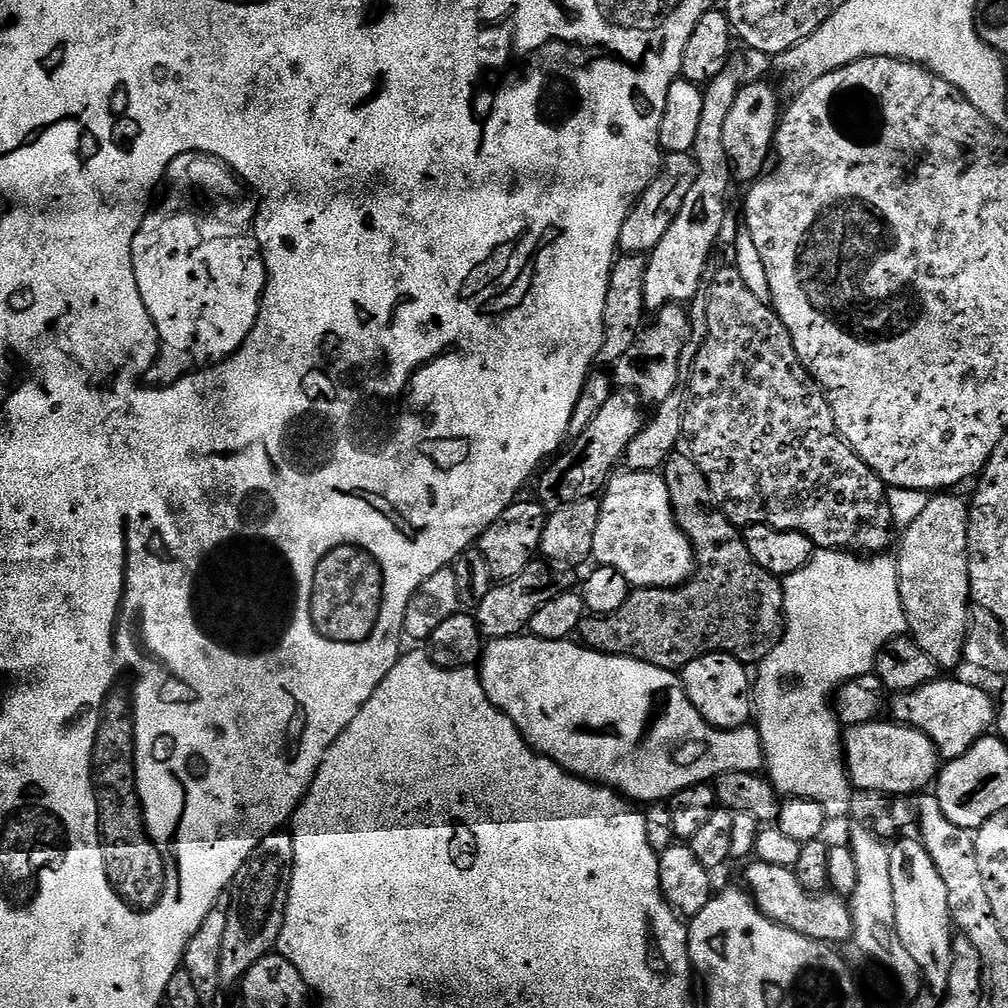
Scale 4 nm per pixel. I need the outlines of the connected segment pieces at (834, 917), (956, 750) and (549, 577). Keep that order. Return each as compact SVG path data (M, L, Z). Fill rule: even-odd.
M757 859L756 864L749 863L744 872L746 891L752 897L756 908L775 924L794 930L811 940L819 940L829 946L840 946L843 940L851 941L852 909L843 896L827 892L808 892L798 882L795 871L791 868L774 866L771 860Z
M941 678L912 691L897 693L890 702L891 716L897 723L908 724L926 733L936 744L945 761L956 760L991 731L998 718L995 699L978 686L960 680Z
M533 562L514 579L497 583L490 590L490 594L486 594L486 598L482 598L482 602L475 605L474 615L481 637L501 640L507 636L521 635L527 629L530 618L534 618L538 606L550 602L550 598L554 598L559 592L573 587L572 580L566 573L543 572L538 565L539 563Z

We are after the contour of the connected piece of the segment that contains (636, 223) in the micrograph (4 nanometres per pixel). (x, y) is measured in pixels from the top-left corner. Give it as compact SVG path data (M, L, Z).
M670 152L663 157L660 172L654 182L650 182L647 190L641 192L636 205L628 212L626 222L622 222L619 246L621 253L648 254L654 246L658 246L658 242L662 242L662 234L670 230L678 210L682 210L682 201L693 188L699 169L695 156L687 152Z

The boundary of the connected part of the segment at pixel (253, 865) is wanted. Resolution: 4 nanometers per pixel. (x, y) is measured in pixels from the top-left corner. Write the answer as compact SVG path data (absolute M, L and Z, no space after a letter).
M281 830L267 836L233 878L230 889L232 900L227 901L226 934L222 937L221 985L239 985L250 966L254 966L254 962L258 962L276 948L282 934L293 866L294 842L287 831Z

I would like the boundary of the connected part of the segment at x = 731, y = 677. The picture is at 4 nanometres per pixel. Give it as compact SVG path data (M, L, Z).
M728 652L706 654L682 669L684 692L702 714L707 724L715 728L743 728L754 716L754 684L749 669Z

